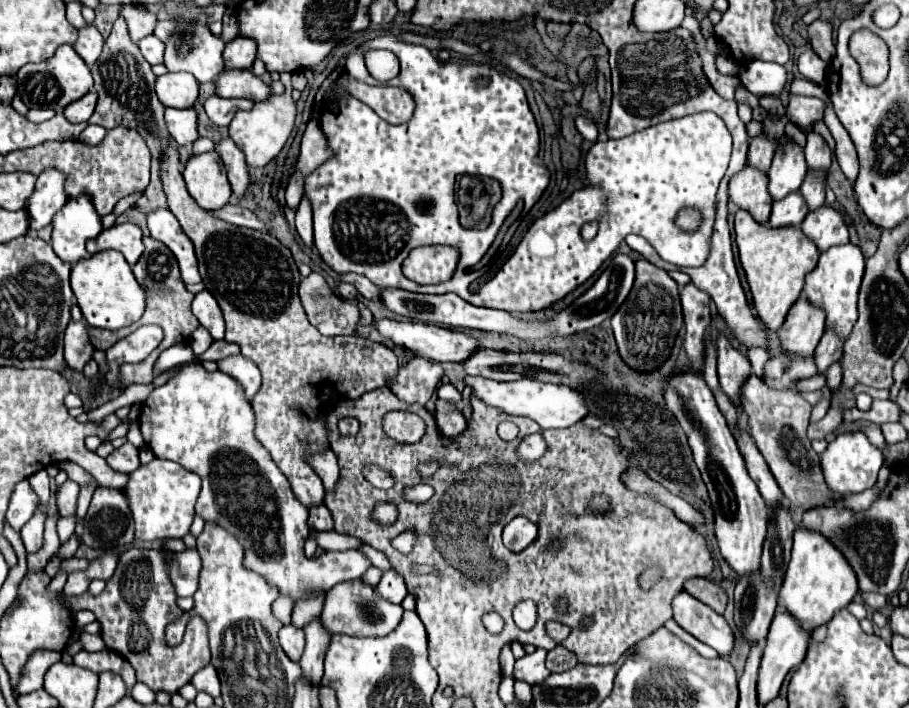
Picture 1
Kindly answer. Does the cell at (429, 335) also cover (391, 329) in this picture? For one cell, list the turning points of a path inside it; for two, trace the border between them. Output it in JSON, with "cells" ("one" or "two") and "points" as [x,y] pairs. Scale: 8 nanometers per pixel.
{"cells":"one","points":[[410,334]]}

